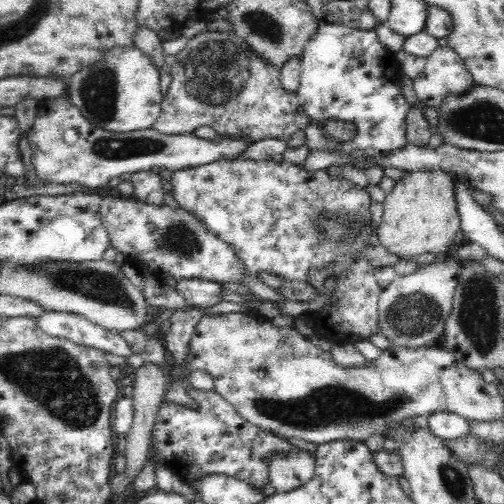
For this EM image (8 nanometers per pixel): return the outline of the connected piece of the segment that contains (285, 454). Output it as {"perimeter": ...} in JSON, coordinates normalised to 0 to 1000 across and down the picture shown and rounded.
{"perimeter":[[[548,893],[532,917],[532,962],[548,978],[569,978],[607,960],[627,933],[625,893]]]}

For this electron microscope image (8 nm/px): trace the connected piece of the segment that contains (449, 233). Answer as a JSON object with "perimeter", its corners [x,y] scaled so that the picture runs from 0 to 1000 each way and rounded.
{"perimeter":[[[815,341],[786,361],[760,401],[758,442],[748,456],[754,486],[774,504],[784,504],[790,516],[825,516],[839,504],[857,504],[861,516],[893,510],[911,486],[921,484],[921,478],[905,480],[915,442],[901,395],[903,359],[885,341]]]}

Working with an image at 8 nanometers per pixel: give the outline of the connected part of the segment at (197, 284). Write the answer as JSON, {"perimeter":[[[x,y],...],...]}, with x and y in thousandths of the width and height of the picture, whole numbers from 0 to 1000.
{"perimeter":[[[391,550],[349,556],[349,579],[365,593],[365,603],[415,611],[438,597],[440,569],[437,562],[397,556]]]}

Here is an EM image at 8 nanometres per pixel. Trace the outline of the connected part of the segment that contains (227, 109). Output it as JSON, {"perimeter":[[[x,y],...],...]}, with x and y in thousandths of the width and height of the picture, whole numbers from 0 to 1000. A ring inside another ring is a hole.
{"perimeter":[[[460,60],[401,62],[381,73],[365,97],[349,109],[349,121],[335,131],[341,155],[333,187],[323,192],[319,226],[304,258],[329,270],[387,268],[387,260],[413,250],[437,268],[437,274],[466,274],[488,284],[506,284],[526,276],[571,280],[591,264],[603,264],[623,240],[603,222],[587,183],[567,183],[554,157],[554,137],[528,123],[494,87],[468,71]]]}

